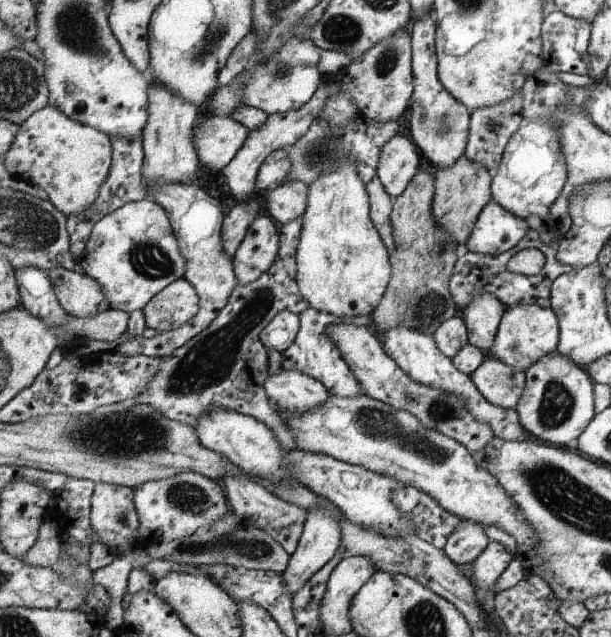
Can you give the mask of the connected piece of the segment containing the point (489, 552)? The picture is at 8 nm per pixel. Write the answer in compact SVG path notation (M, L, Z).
M490 542L482 555L473 562L472 579L474 579L475 587L484 591L494 589L498 579L502 578L502 573L508 569L508 565L516 556L514 551L510 551L504 543Z

